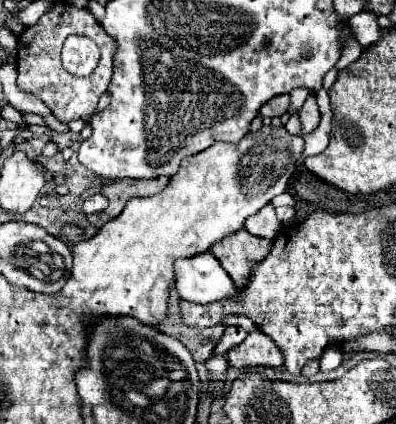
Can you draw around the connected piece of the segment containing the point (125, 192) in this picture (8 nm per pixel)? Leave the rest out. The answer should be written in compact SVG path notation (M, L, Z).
M158 177L158 179L122 179L122 181L114 181L110 185L104 185L102 195L106 195L106 199L110 201L110 205L88 217L88 223L94 225L96 229L100 229L108 219L114 219L122 213L126 201L130 197L148 197L148 195L156 195L158 191L162 191L168 183L168 177Z

